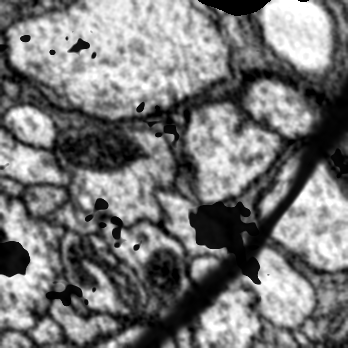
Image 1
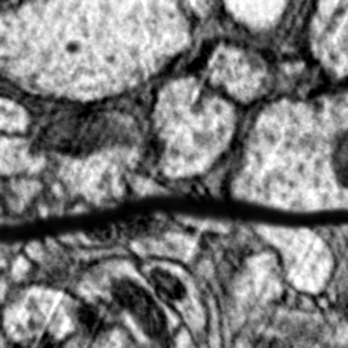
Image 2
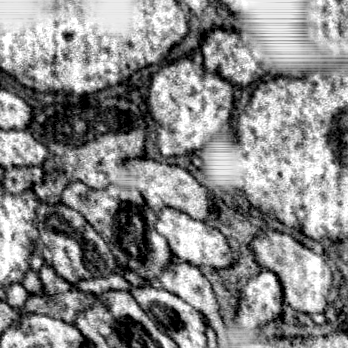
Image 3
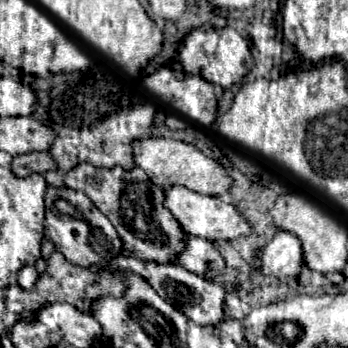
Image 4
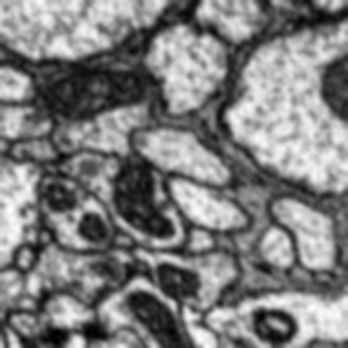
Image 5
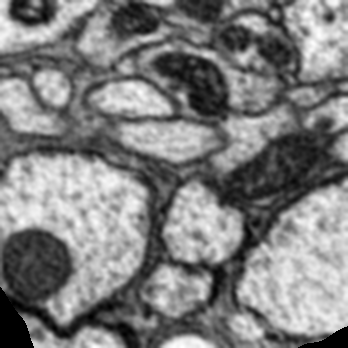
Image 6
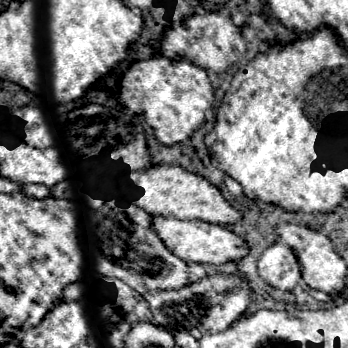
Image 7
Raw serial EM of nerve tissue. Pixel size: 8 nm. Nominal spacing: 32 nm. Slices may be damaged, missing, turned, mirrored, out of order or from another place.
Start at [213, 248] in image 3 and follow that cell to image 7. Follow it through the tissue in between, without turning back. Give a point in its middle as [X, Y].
[200, 243]

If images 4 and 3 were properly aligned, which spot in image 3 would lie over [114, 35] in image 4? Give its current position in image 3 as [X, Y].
[143, 16]

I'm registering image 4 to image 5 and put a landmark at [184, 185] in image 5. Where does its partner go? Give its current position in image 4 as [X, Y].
[188, 198]

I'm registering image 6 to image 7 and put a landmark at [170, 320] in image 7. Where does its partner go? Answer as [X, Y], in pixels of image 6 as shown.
[141, 14]

